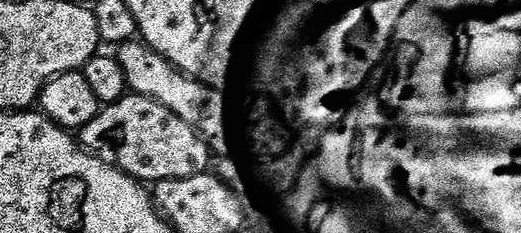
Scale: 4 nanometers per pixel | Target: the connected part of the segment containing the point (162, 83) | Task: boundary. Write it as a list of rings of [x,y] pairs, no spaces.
[[[141,42],[122,44],[116,49],[115,57],[125,75],[125,86],[130,93],[145,96],[159,102],[194,129],[208,145],[210,153],[225,152],[229,148],[229,124],[225,121],[225,99],[216,88],[210,88],[192,76],[177,71],[158,52]]]

